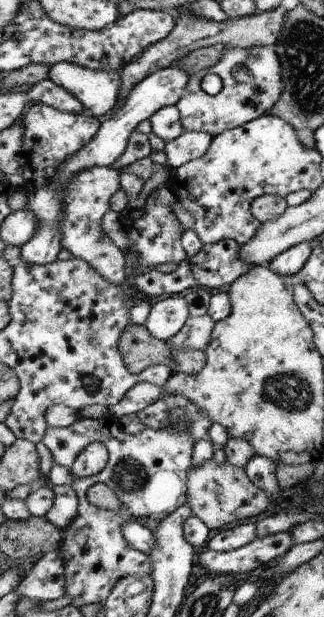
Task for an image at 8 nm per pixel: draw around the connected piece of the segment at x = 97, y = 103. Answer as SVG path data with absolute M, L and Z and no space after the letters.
M60 62L49 67L48 79L79 99L86 113L103 120L108 111L112 113L116 110L117 103L120 101L120 91L123 88L121 71L122 69L91 70L72 62Z

